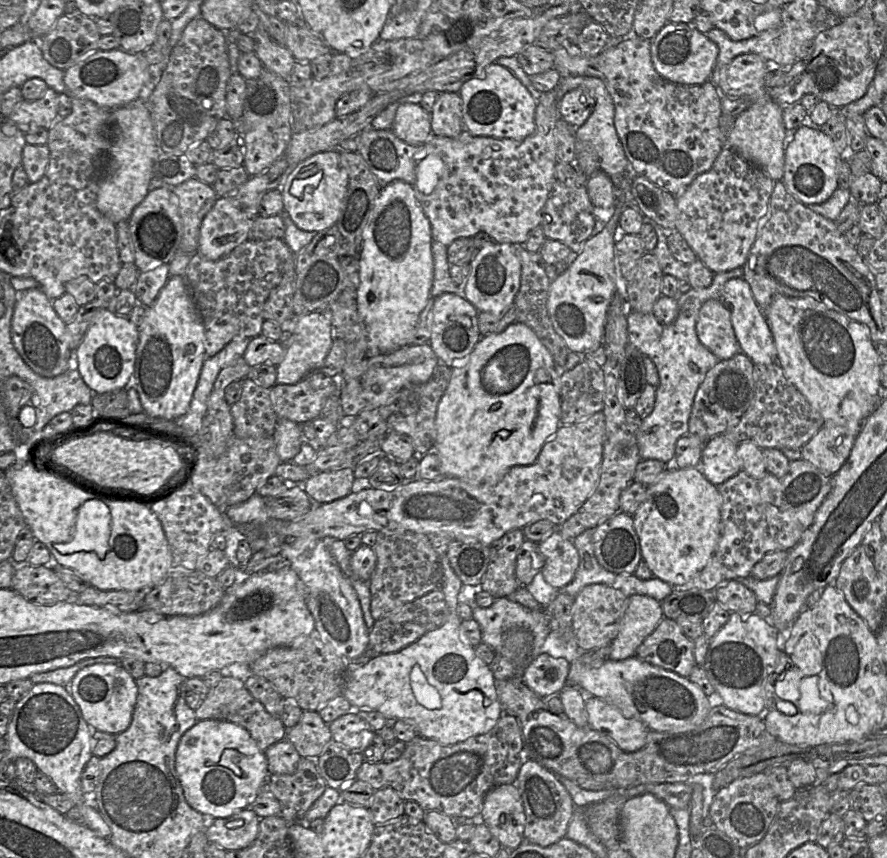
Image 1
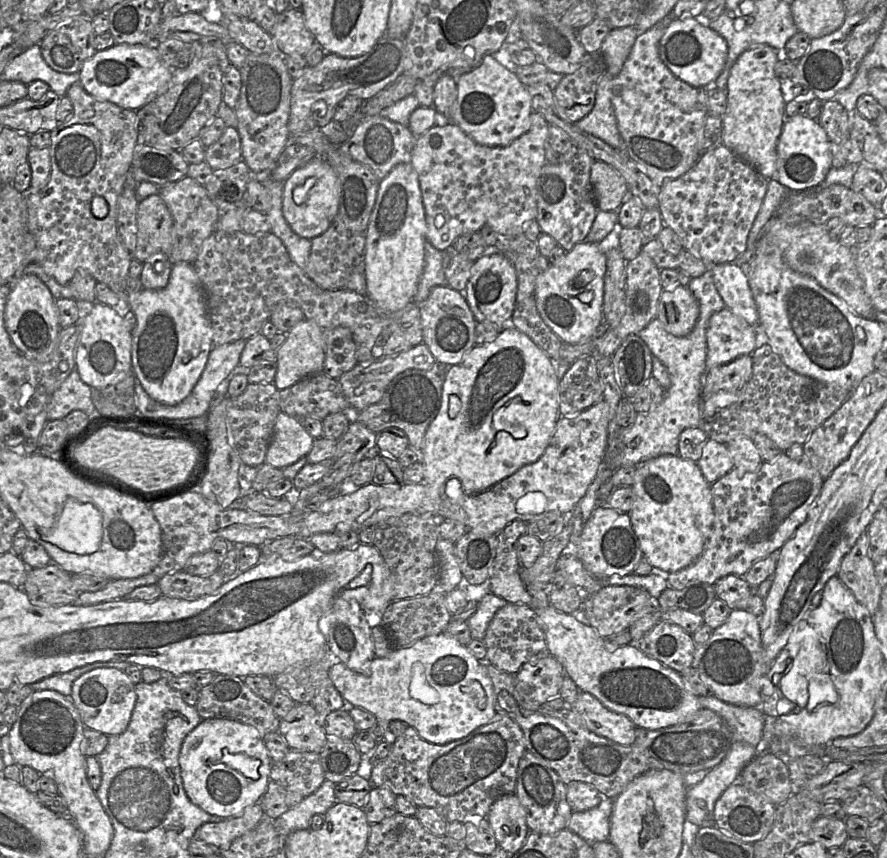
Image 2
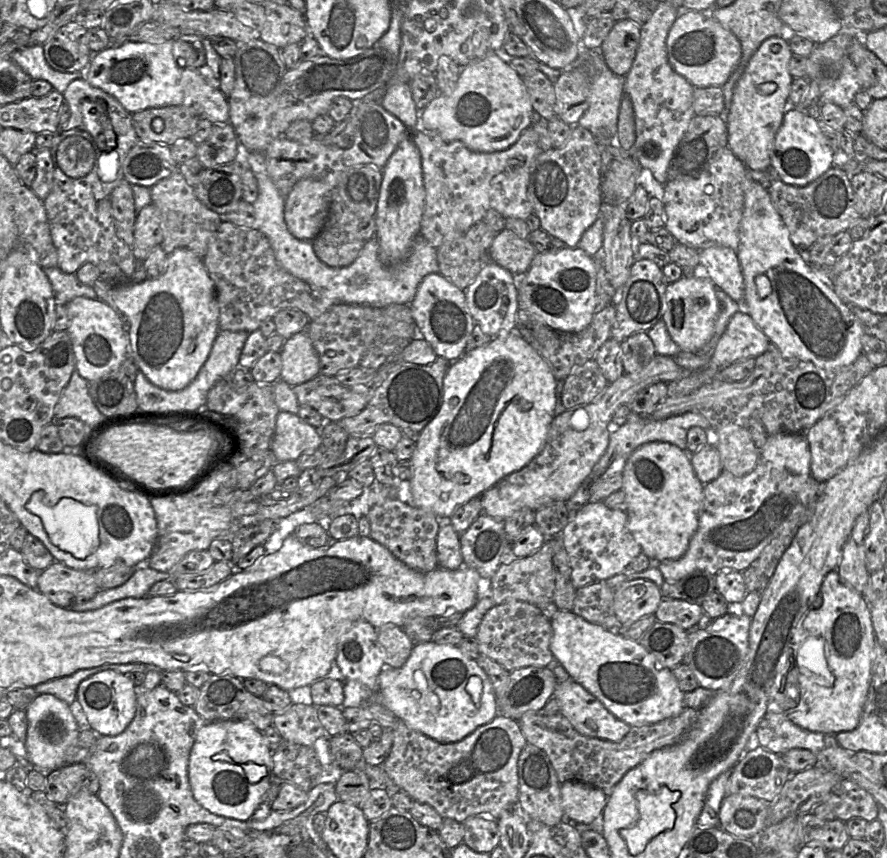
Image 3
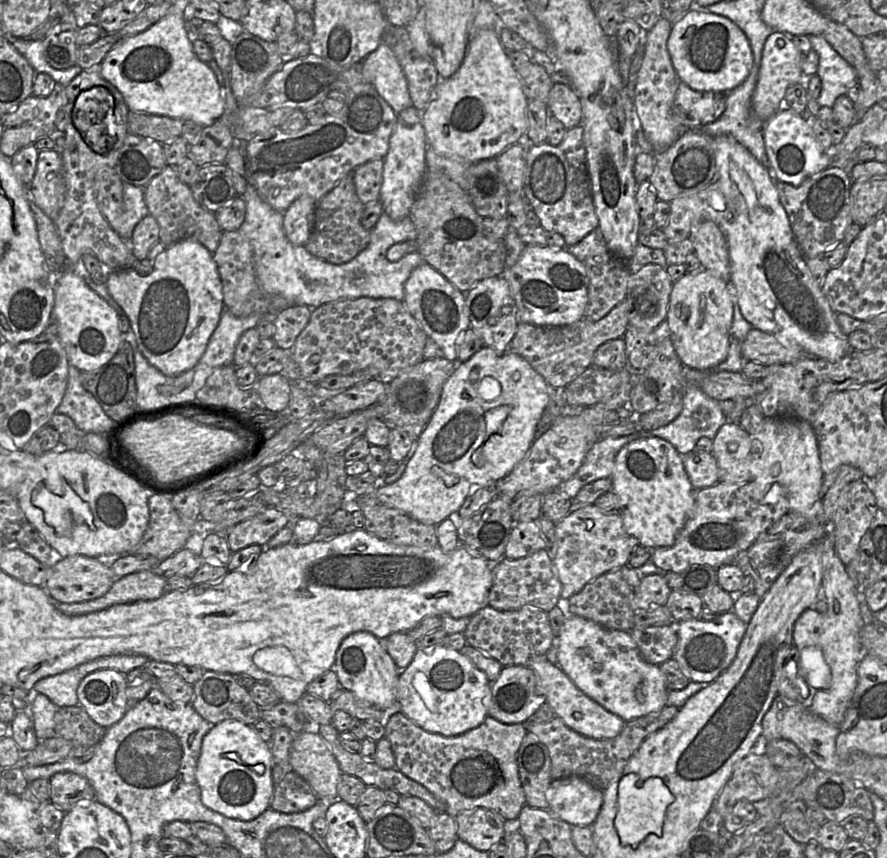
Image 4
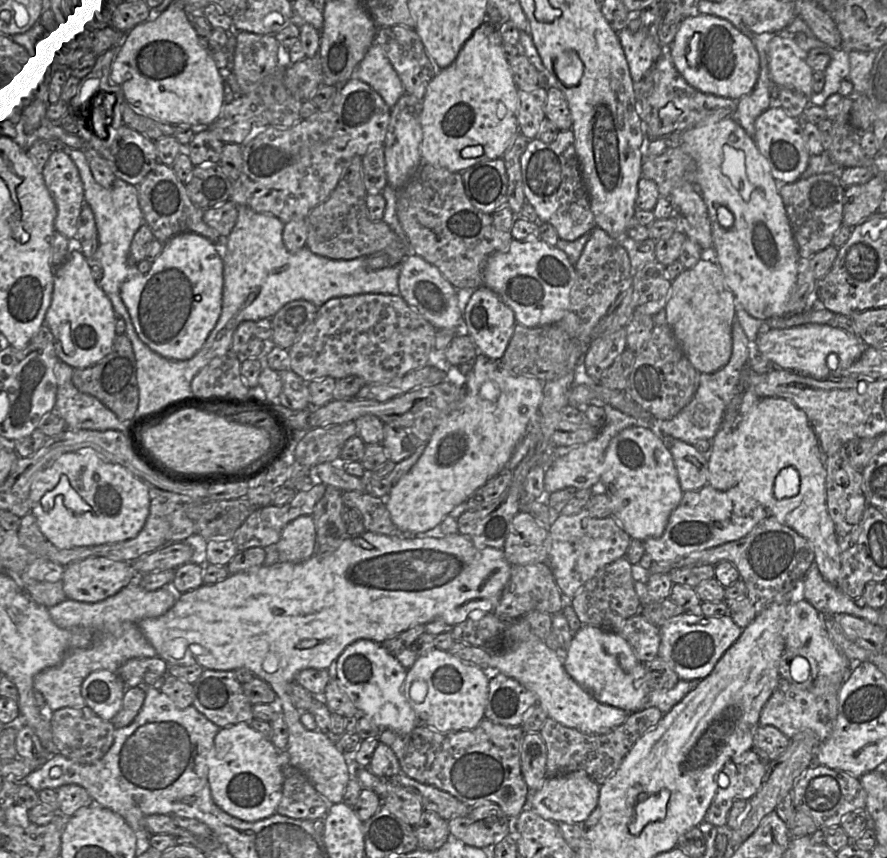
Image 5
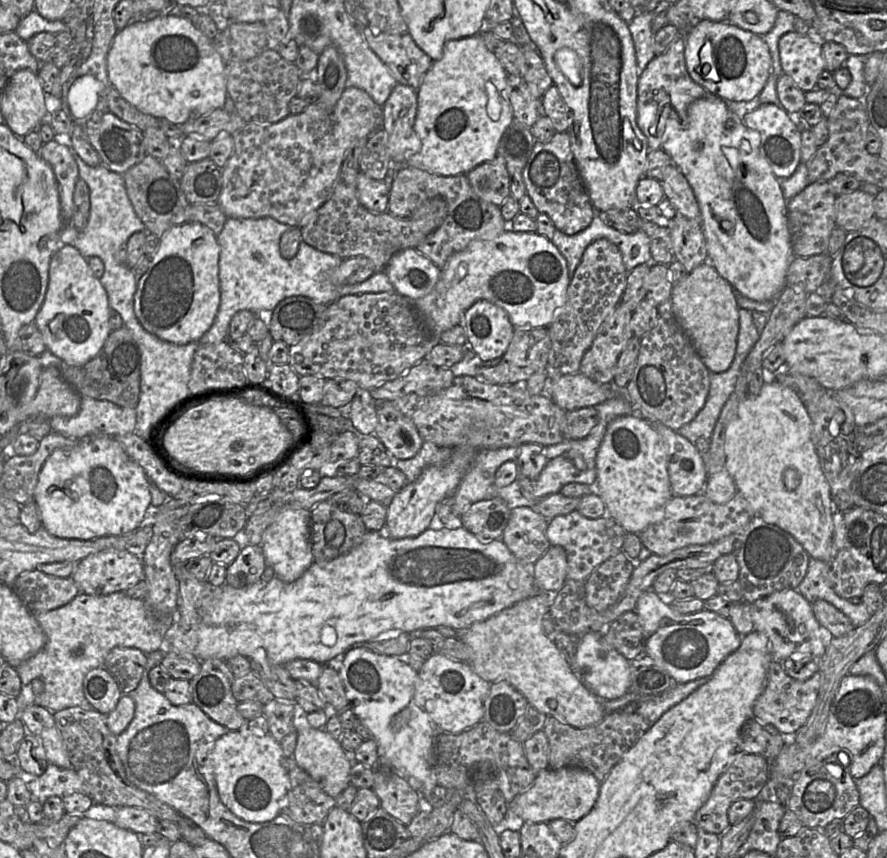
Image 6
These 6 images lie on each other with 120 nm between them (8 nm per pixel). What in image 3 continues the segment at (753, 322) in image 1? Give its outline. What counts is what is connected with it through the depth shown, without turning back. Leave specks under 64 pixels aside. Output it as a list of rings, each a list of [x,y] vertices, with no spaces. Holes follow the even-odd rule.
[[[712,246],[698,251],[700,265],[715,287],[742,304],[745,285],[736,252],[724,246]]]

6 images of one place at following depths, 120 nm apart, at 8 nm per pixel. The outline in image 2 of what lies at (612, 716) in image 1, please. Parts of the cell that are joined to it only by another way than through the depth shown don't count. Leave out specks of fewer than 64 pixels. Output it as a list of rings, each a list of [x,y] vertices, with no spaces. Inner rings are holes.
[[[580,692],[573,705],[565,706],[577,712],[594,734],[624,746],[635,741],[637,726],[625,715],[606,708],[590,693]]]

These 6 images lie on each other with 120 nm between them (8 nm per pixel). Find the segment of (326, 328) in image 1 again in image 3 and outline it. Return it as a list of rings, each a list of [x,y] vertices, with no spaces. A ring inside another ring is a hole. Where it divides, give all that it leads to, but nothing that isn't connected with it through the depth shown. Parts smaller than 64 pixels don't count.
[[[306,330],[286,339],[280,350],[280,379],[293,387],[319,375],[319,358]]]

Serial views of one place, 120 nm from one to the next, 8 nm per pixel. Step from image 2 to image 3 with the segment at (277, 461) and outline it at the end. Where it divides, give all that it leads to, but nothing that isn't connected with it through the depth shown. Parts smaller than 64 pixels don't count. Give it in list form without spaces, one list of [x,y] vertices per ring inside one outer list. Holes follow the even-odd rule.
[[[280,411],[276,417],[270,452],[277,462],[295,461],[301,454],[320,448],[319,430],[303,422],[296,414]]]

